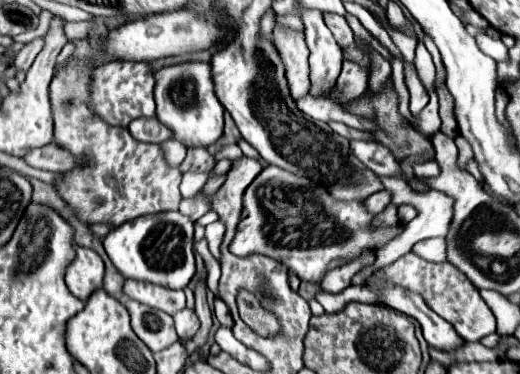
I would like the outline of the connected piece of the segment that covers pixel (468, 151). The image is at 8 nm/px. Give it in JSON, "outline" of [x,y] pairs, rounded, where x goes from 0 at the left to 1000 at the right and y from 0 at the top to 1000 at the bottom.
{"outline":[[[877,364],[877,390],[881,390],[881,449],[896,460],[896,439],[904,428],[912,428],[912,412],[908,412],[908,396],[904,396],[904,380],[892,369],[892,364]]]}

